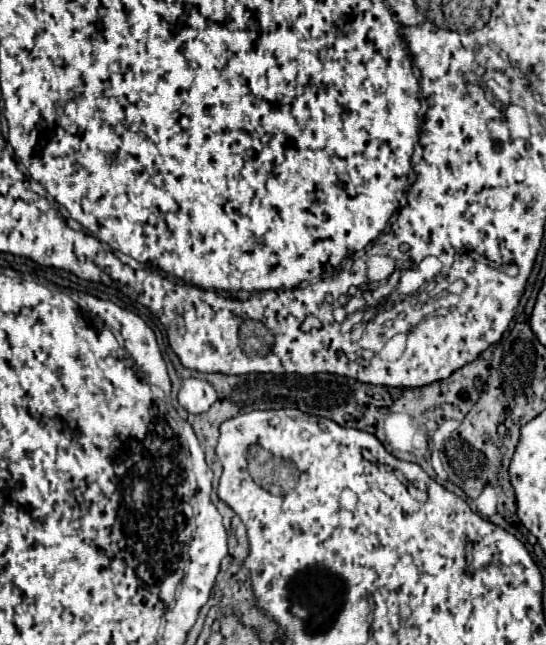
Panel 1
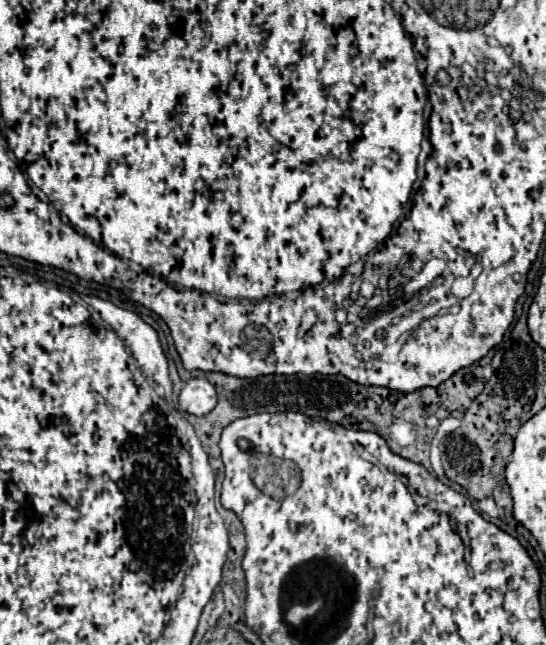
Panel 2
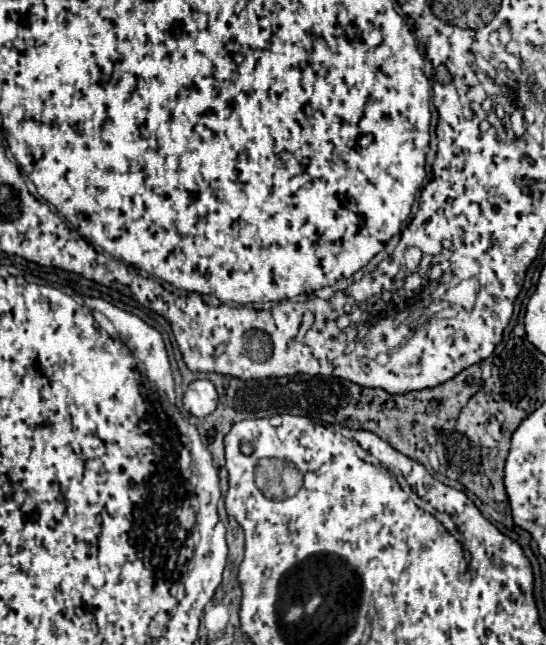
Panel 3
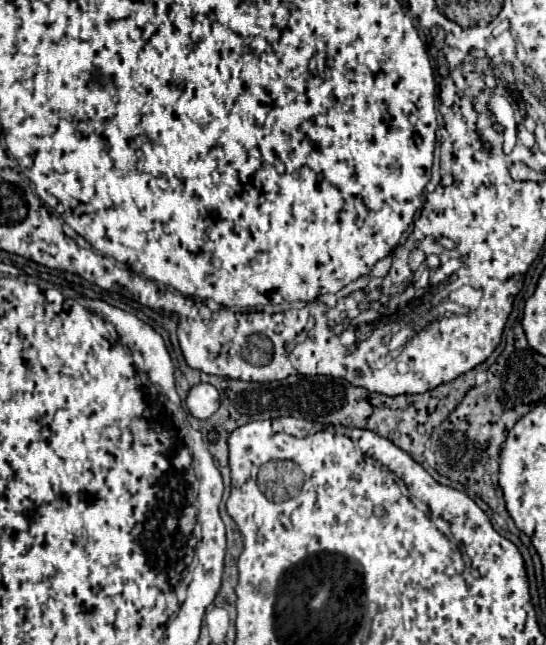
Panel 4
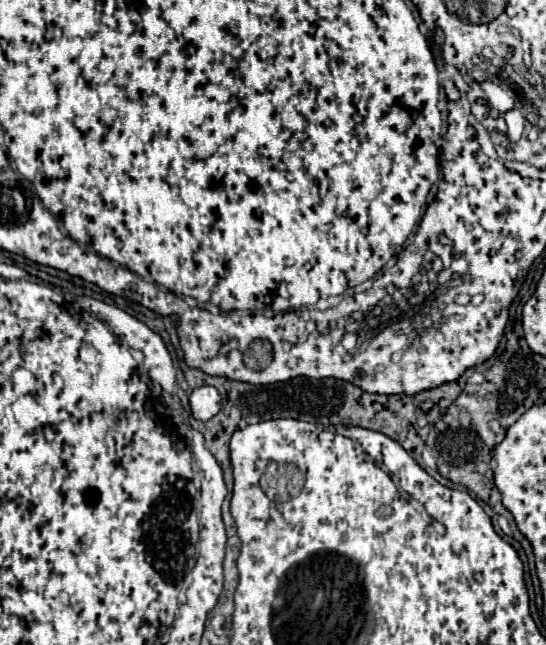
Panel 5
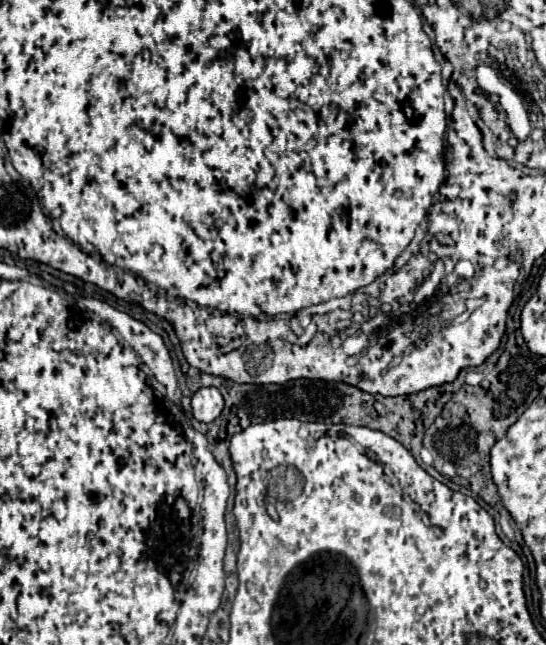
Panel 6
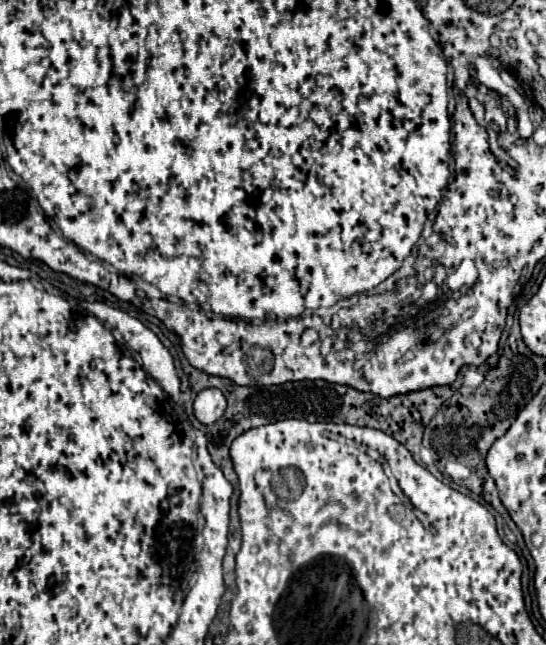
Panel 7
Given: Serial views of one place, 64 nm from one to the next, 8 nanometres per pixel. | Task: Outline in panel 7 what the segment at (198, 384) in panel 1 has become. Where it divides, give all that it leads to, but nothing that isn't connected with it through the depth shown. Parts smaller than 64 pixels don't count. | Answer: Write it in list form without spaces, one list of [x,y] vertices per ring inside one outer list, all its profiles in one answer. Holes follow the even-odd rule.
[[[218,388],[202,390],[194,400],[194,416],[202,424],[214,424],[226,410],[226,398]]]

